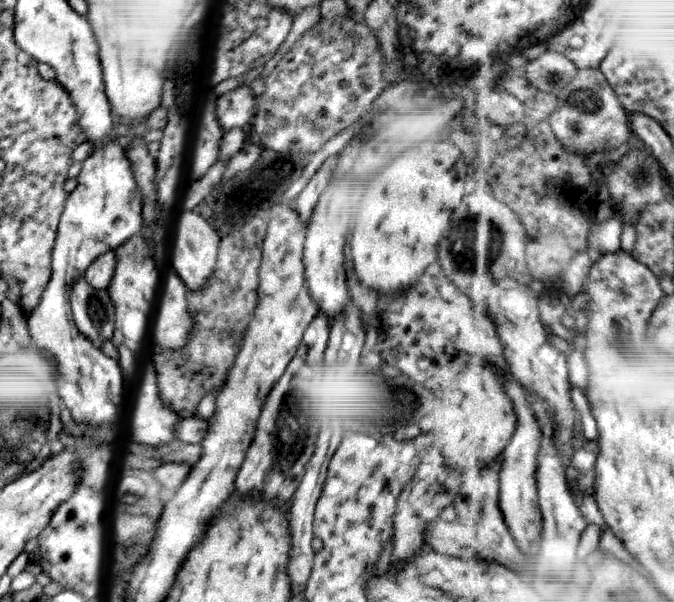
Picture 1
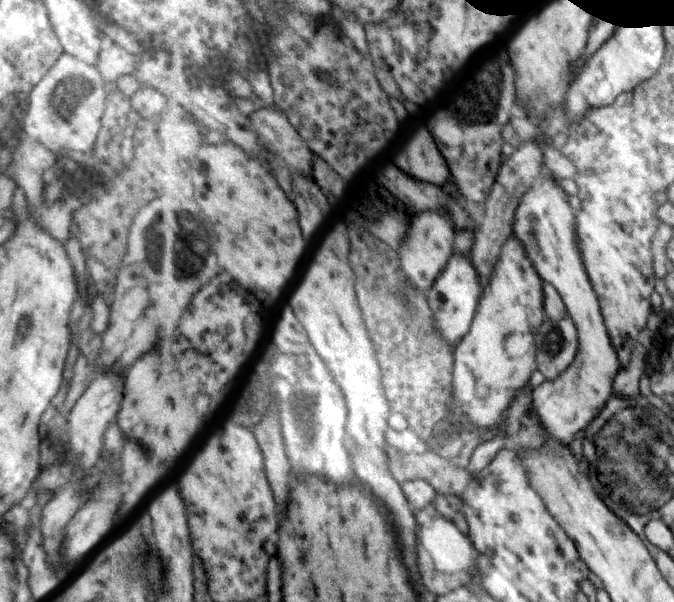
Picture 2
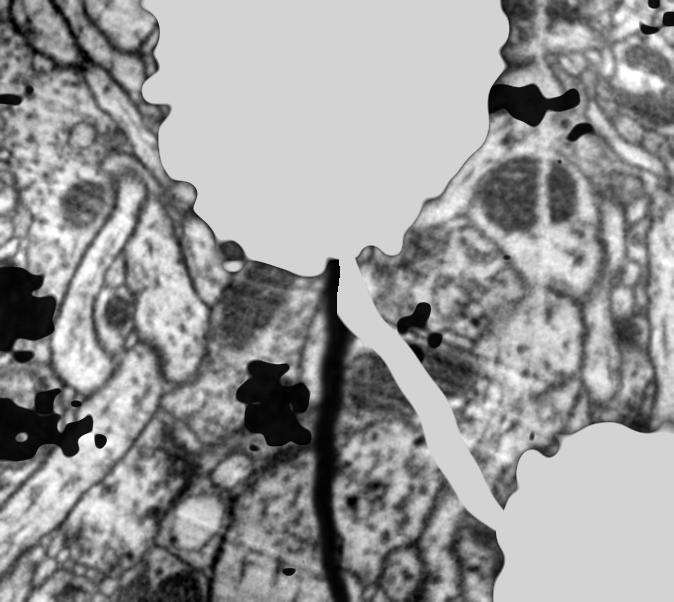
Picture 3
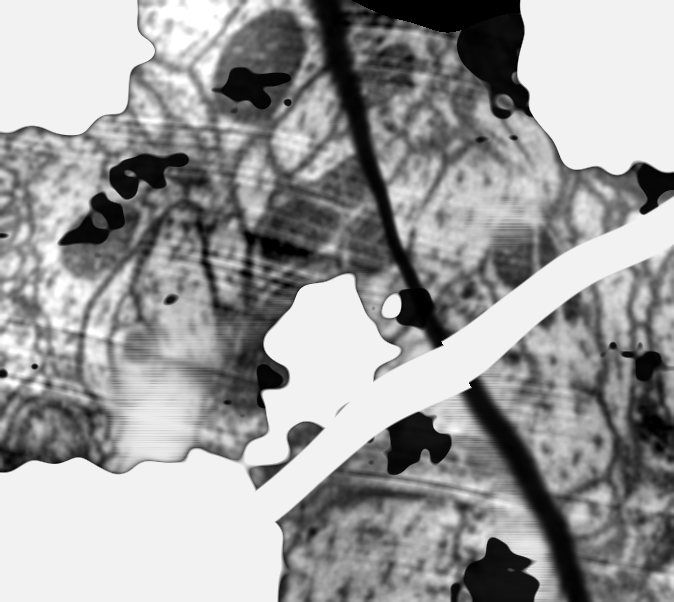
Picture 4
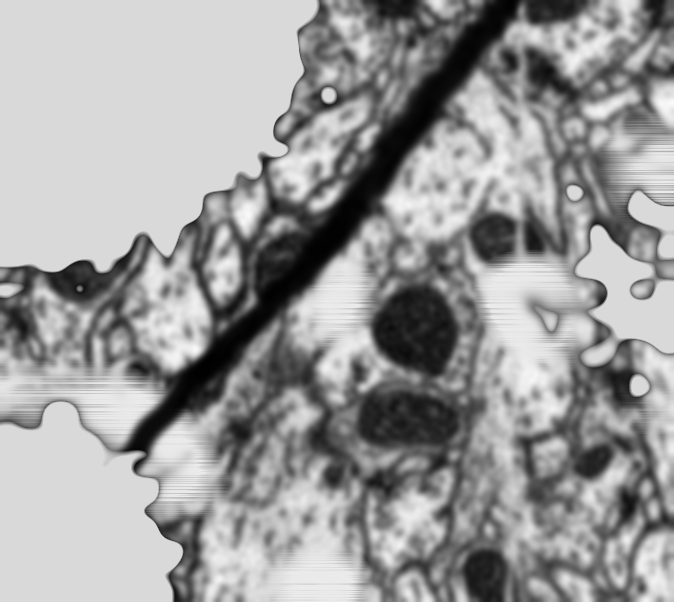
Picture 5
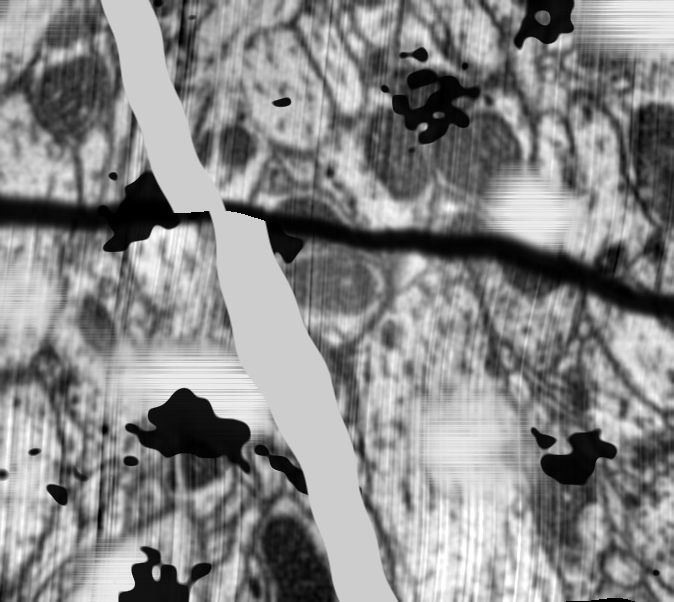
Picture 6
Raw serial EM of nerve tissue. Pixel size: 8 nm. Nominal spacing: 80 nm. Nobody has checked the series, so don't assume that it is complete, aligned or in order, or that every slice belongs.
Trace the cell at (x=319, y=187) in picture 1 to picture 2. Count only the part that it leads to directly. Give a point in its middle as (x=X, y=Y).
(x=334, y=187)

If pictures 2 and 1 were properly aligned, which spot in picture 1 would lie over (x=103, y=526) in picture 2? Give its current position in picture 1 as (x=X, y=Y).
(x=517, y=530)

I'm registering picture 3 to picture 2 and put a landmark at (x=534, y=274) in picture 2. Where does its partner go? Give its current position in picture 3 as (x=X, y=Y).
(x=139, y=239)

